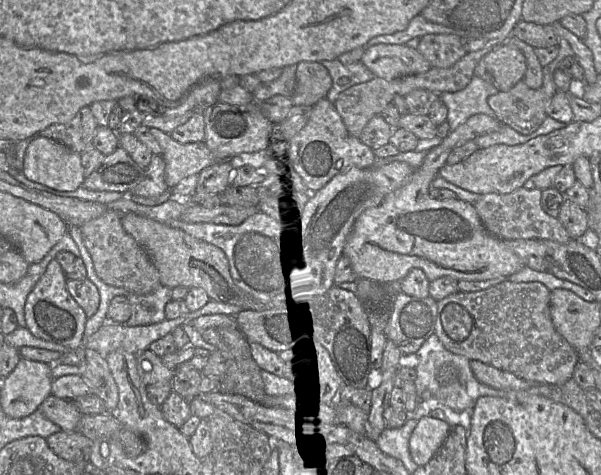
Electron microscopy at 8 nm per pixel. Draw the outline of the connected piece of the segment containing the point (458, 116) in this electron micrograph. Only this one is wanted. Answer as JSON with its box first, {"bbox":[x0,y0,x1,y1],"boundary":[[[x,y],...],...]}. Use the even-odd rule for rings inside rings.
{"bbox":[439,75,498,132],"boundary":[[[474,75],[464,89],[439,94],[448,108],[447,122],[451,132],[475,114],[486,114],[496,118],[495,112],[488,104],[488,98],[498,92],[494,85]]]}

